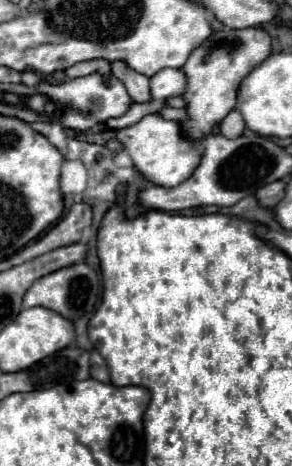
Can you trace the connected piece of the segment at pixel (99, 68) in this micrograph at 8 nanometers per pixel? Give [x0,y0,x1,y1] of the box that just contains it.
[65,60,111,80]

